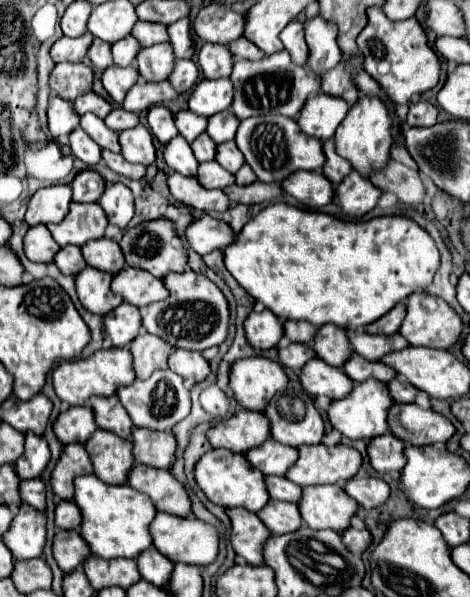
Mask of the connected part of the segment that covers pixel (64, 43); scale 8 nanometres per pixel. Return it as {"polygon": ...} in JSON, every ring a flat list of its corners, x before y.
{"polygon":[[84,33,82,37,60,37,52,49,50,49,50,55,56,63,60,61,70,61,70,63,82,63,86,53,88,53,88,47,92,45,92,35,90,33]]}

